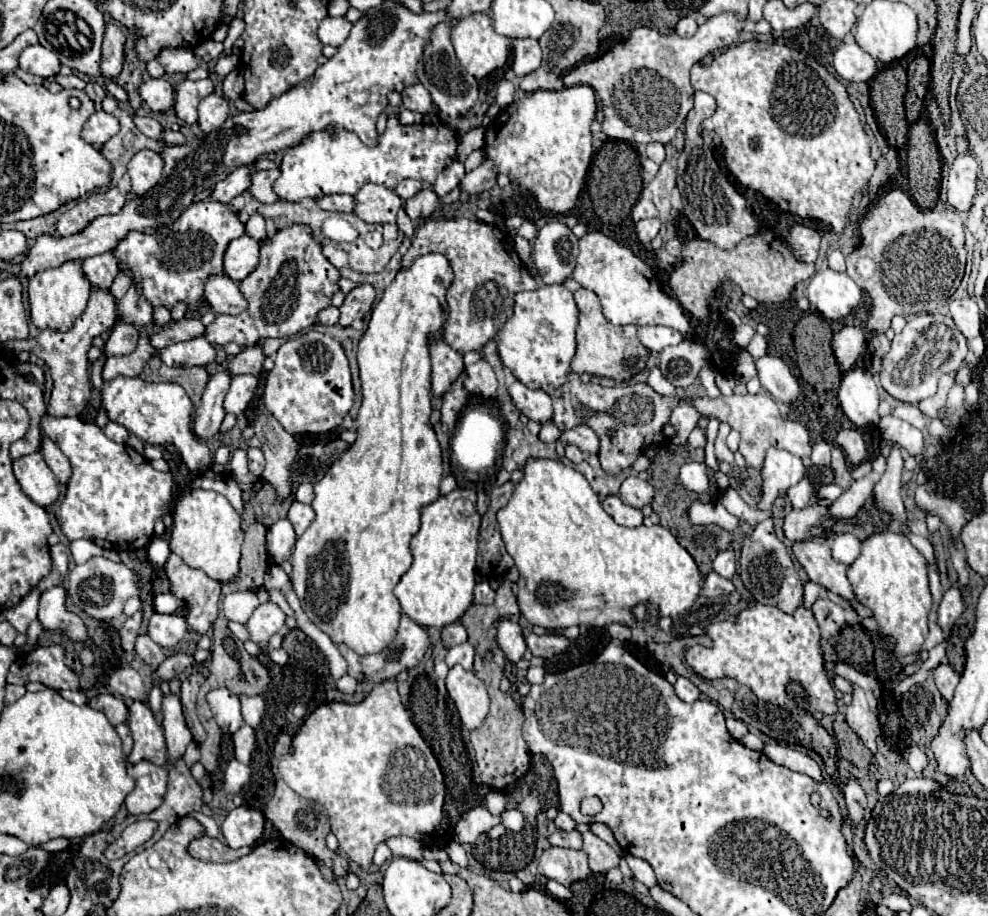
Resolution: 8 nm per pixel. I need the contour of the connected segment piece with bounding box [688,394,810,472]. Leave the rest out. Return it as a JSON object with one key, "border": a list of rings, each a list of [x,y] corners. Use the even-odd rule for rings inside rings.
{"border":[[[692,394],[692,406],[696,406],[700,418],[716,418],[718,422],[726,422],[730,428],[738,430],[742,434],[742,456],[750,468],[760,472],[760,466],[764,464],[764,454],[768,448],[776,446],[782,450],[788,450],[796,456],[810,456],[810,436],[808,430],[794,420],[782,418],[778,406],[768,394],[746,394],[746,396],[718,396],[710,398],[706,394]]]}

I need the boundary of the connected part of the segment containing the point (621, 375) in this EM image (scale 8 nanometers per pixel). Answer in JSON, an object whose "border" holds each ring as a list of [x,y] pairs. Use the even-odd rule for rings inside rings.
{"border":[[[580,288],[578,292],[574,292],[574,300],[580,310],[580,324],[576,330],[578,346],[576,346],[576,356],[572,360],[572,372],[590,376],[608,376],[612,380],[628,380],[640,370],[644,370],[648,360],[648,350],[640,344],[636,336],[636,326],[610,324],[602,314],[598,296],[588,288]]]}

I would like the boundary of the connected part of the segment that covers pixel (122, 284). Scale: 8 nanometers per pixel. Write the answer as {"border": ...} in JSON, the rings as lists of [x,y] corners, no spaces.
{"border":[[[122,270],[122,272],[114,278],[114,282],[112,282],[112,286],[110,286],[110,292],[114,294],[116,300],[126,294],[126,290],[130,288],[130,282],[132,282],[132,274],[128,274],[128,270]]]}

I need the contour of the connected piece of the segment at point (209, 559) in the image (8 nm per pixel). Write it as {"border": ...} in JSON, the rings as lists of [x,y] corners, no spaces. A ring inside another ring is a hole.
{"border":[[[192,490],[184,494],[174,508],[174,524],[170,532],[170,550],[178,554],[194,570],[204,570],[208,578],[226,582],[238,572],[240,548],[244,542],[244,532],[240,528],[240,514],[230,506],[230,502],[212,490]]]}

